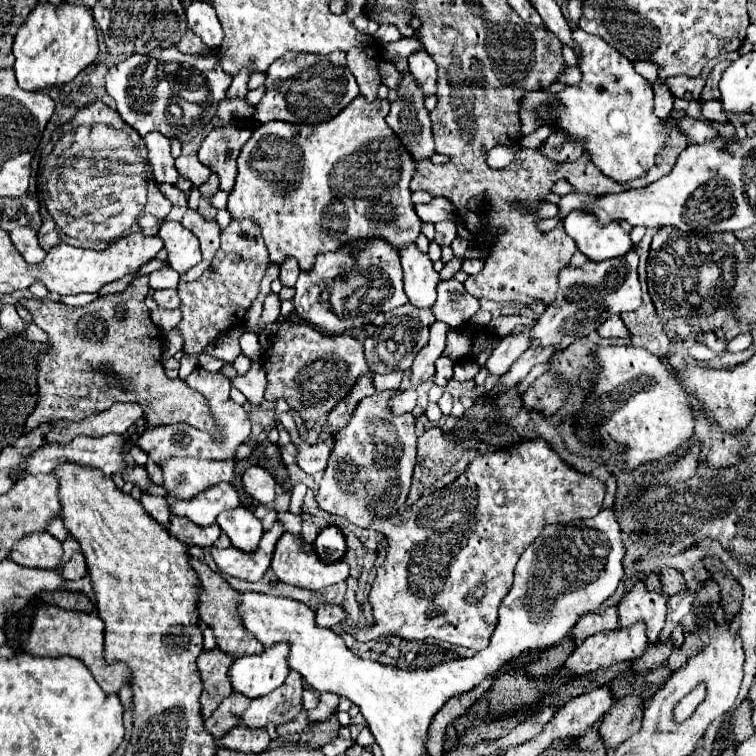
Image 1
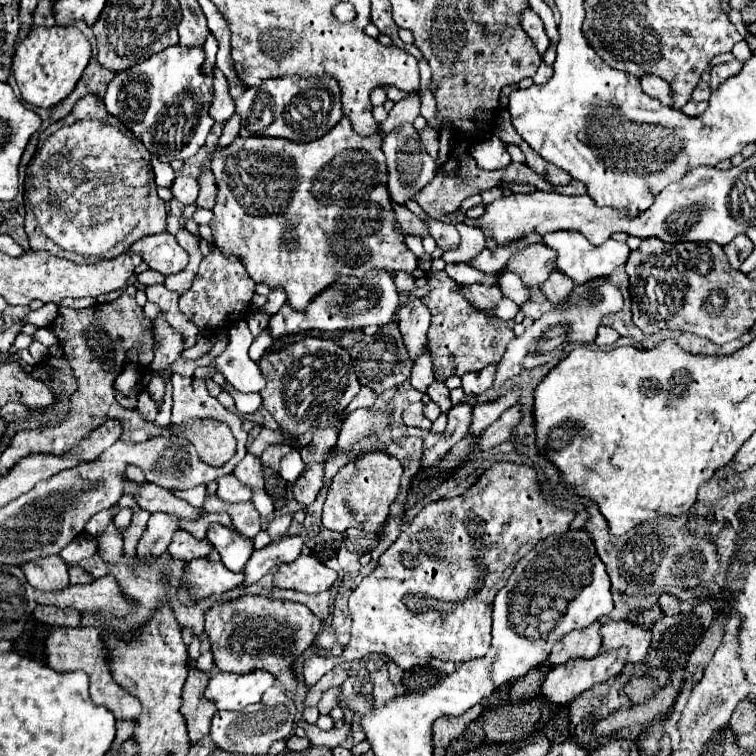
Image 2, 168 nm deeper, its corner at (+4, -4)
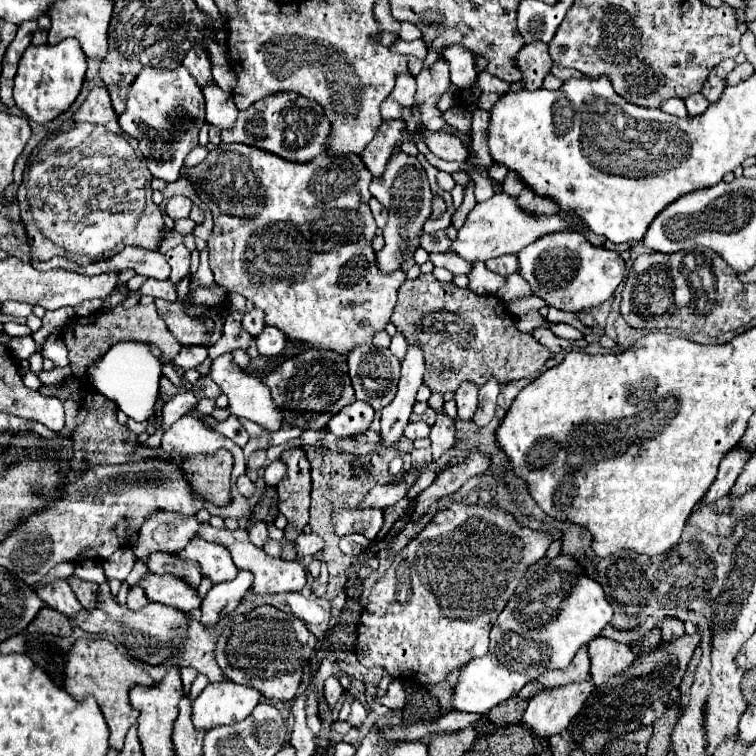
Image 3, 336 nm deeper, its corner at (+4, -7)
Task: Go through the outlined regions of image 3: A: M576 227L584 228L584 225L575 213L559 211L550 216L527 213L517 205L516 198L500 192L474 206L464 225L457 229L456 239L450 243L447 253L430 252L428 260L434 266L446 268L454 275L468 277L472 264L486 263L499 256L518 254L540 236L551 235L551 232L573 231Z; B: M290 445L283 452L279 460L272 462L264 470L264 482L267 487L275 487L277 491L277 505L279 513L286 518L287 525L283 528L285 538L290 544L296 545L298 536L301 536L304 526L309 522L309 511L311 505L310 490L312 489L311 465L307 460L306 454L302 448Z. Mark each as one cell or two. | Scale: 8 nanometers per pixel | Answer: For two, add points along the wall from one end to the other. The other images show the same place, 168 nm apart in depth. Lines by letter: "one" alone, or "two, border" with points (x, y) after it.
A: two, border (447, 253), (457, 253), (470, 265)
B: two, border (279, 460), (284, 464), (286, 470), (280, 481), (274, 486)

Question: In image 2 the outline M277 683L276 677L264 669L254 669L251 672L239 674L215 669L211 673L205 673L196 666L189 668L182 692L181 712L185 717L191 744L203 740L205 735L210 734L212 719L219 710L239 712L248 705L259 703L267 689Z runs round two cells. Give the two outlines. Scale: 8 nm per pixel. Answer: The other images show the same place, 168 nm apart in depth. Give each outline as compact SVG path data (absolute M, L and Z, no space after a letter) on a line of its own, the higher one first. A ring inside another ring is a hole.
M196 666L189 668L182 692L181 712L185 717L191 744L210 734L212 719L219 711L204 695L205 686L208 686L210 679L210 673L205 673Z
M254 669L248 673L225 673L213 670L204 695L221 711L239 712L248 705L259 703L268 688L277 684L272 673Z

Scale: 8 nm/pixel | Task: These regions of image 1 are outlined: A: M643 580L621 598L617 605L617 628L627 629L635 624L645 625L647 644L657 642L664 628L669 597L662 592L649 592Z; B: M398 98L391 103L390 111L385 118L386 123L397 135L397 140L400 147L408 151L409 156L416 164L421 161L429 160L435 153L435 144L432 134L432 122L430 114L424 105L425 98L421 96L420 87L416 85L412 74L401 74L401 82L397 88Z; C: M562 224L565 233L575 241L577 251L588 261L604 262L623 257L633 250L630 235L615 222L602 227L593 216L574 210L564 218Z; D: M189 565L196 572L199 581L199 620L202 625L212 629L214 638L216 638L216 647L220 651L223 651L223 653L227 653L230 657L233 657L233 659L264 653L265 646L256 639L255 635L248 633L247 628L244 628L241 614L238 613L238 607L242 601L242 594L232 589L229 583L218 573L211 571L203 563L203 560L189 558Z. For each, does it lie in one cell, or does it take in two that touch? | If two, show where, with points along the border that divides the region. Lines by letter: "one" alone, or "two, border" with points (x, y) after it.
A: one
B: one
C: one
D: one

